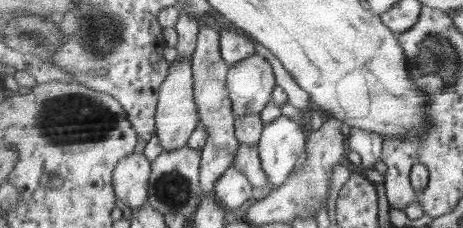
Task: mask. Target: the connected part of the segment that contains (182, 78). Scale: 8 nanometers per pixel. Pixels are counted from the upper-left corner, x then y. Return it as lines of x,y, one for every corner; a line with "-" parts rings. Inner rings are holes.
174,57
170,75
166,78
160,90
156,130
159,146
163,148
163,152
171,152
188,146
191,135
202,126
198,106
195,102
192,57

